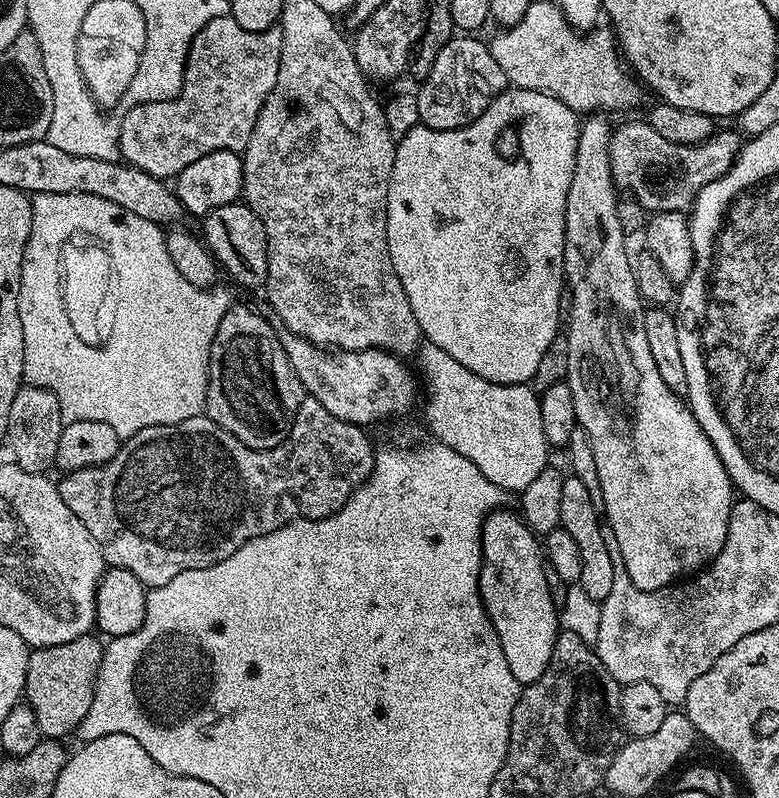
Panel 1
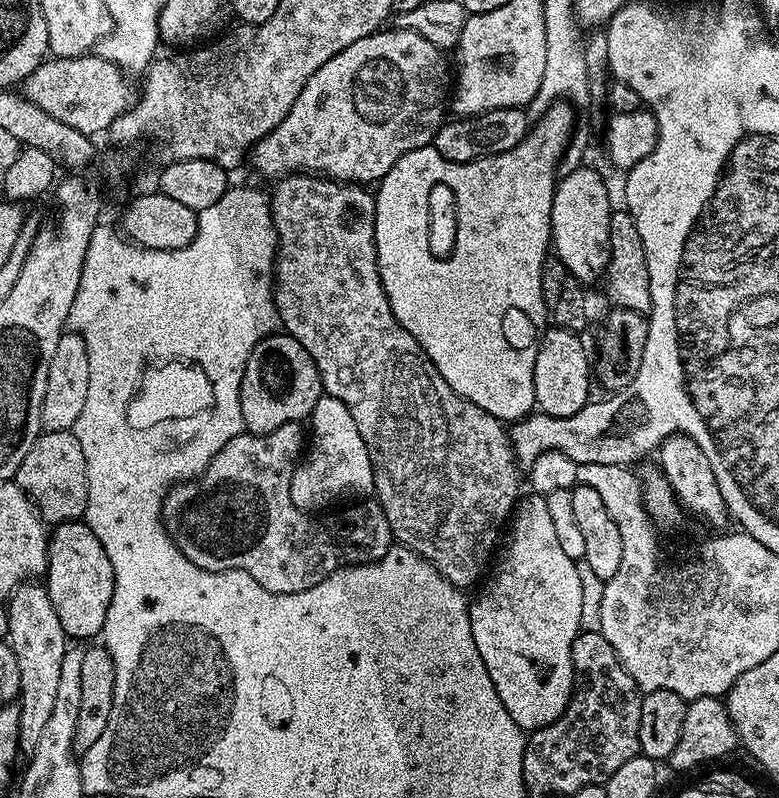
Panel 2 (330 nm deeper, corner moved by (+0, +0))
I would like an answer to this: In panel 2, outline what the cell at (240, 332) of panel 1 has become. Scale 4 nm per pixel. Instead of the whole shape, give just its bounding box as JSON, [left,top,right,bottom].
[240,334,323,436]

